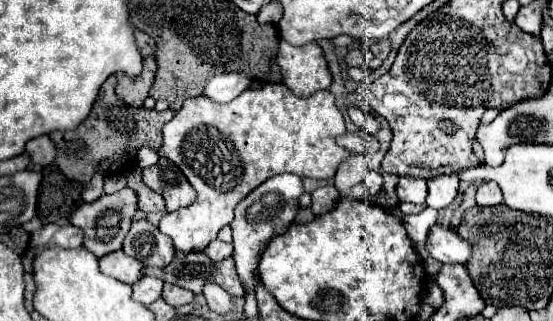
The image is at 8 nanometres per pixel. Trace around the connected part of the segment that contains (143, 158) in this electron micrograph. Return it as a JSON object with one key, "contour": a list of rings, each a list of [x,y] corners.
{"contour":[[[141,148],[139,150],[139,154],[137,154],[137,162],[139,162],[139,166],[141,168],[145,168],[145,166],[155,166],[155,162],[159,160],[159,156],[157,156],[157,152],[155,150],[151,150],[151,148]]]}

